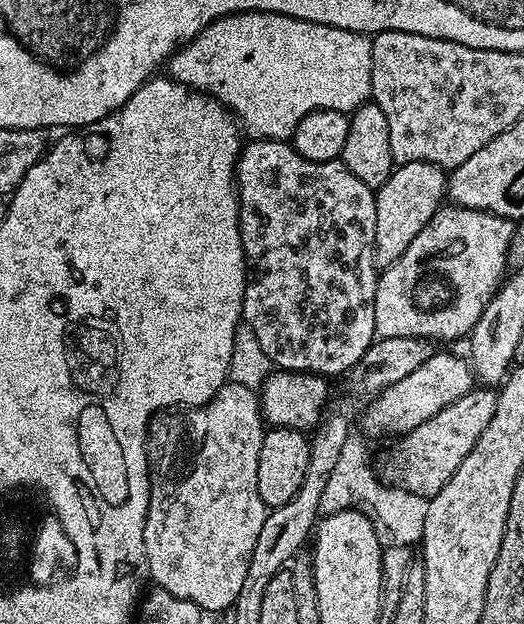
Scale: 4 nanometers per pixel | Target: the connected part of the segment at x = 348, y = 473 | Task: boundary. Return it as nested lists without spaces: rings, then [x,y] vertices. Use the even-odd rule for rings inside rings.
[[[353,433],[349,436],[347,441],[341,450],[341,454],[331,471],[327,479],[327,486],[323,489],[323,494],[320,498],[320,509],[322,514],[330,515],[333,512],[346,511],[357,506],[370,505],[370,512],[374,515],[374,518],[380,523],[380,526],[391,533],[392,539],[398,546],[413,547],[421,540],[421,534],[423,533],[423,521],[427,521],[427,509],[429,508],[429,500],[424,499],[421,495],[416,495],[410,491],[403,490],[401,487],[395,487],[385,484],[378,477],[375,477],[375,473],[371,467],[369,461],[369,453],[364,441],[358,436],[357,433]]]

